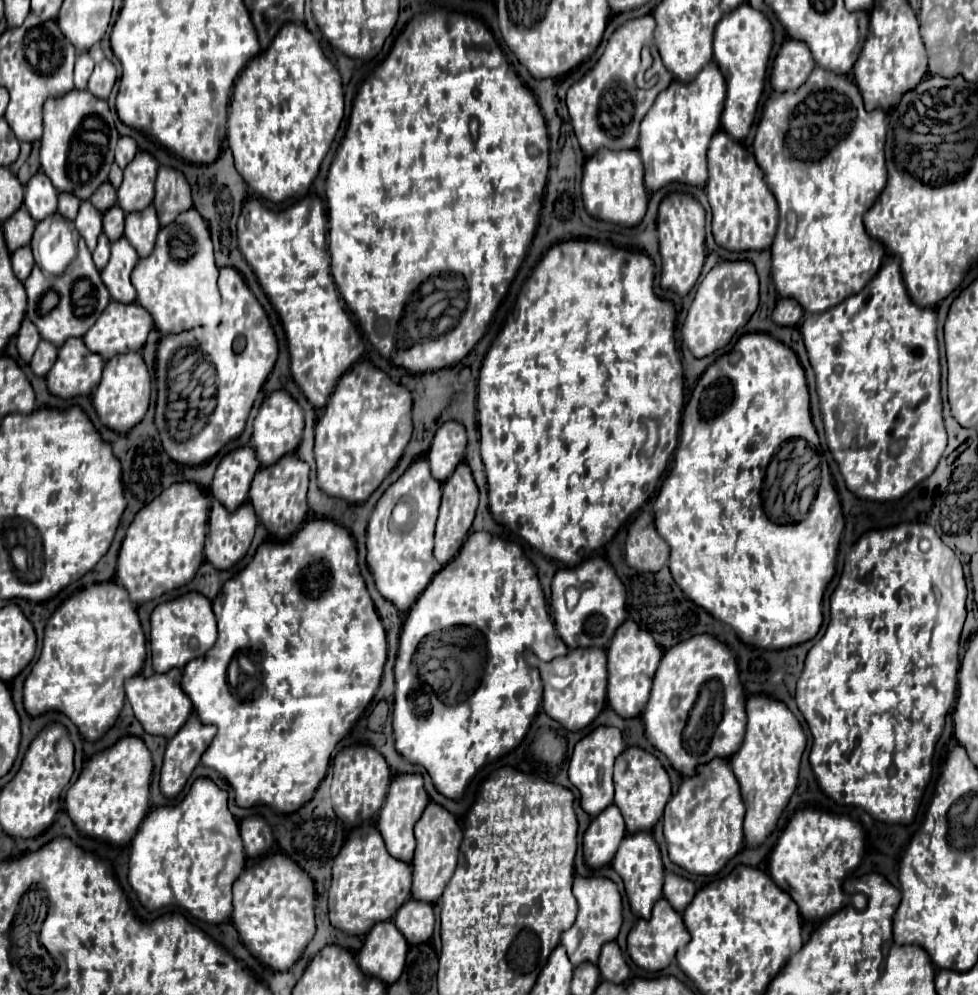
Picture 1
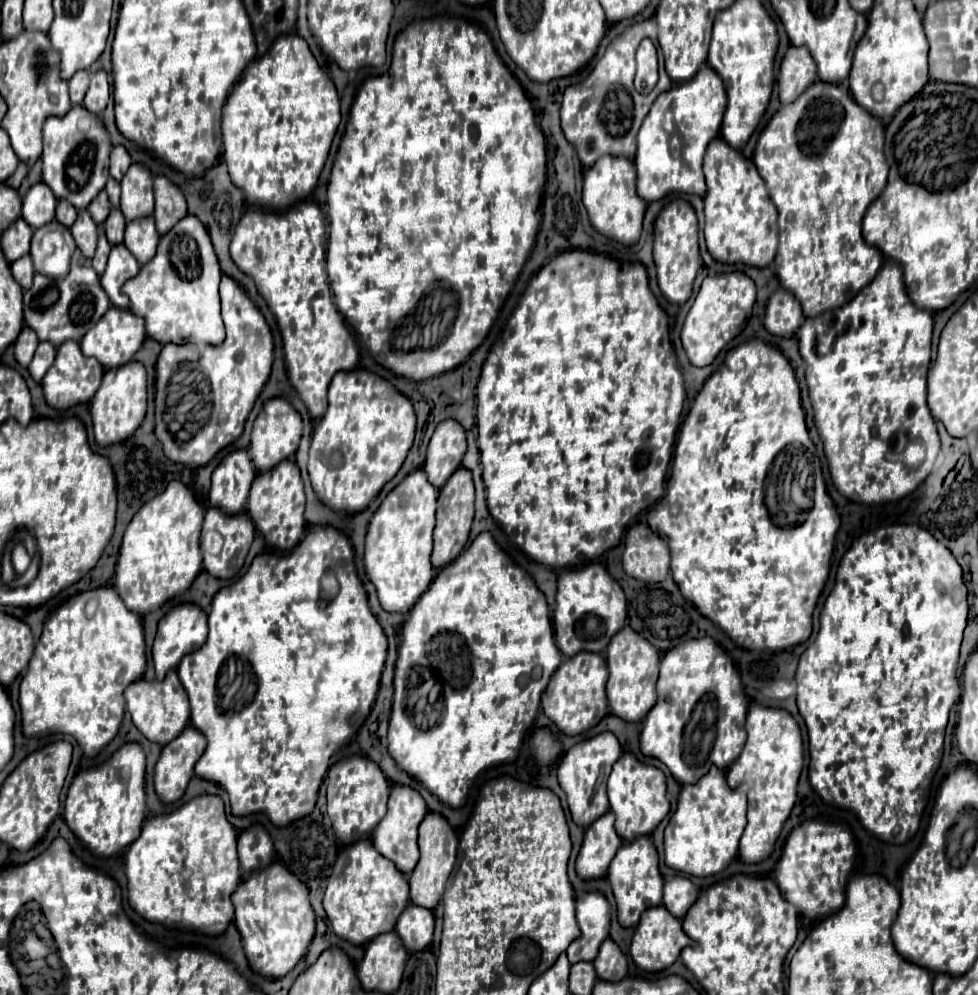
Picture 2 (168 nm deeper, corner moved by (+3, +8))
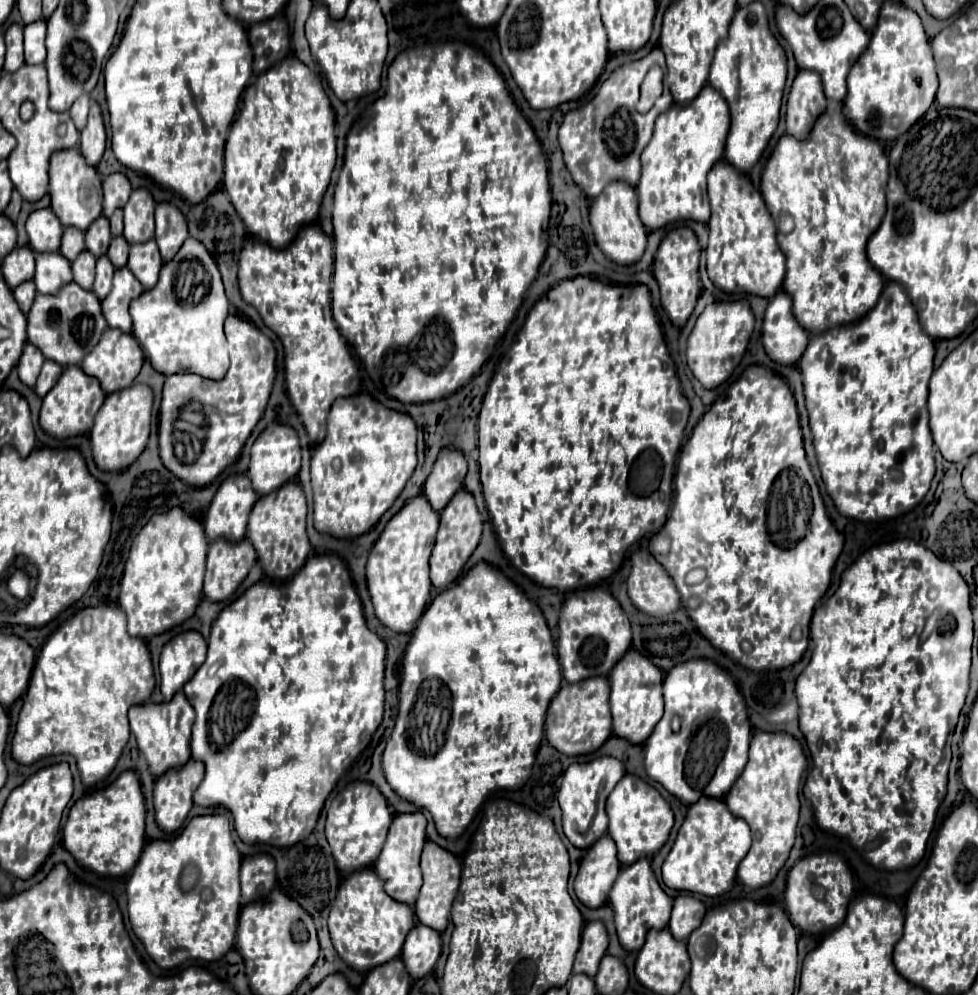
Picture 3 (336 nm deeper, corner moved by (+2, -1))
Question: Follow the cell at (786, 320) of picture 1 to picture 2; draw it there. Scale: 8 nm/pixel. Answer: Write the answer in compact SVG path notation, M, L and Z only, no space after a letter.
M778 289L768 299L764 325L770 333L790 337L802 325L802 319L804 319L804 315L802 315L800 303L796 301L796 297L792 297L792 293L788 293L784 289Z

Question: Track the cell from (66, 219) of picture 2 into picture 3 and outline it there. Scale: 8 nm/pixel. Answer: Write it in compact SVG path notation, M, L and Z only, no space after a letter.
M65 228L63 230L63 240L61 240L61 254L73 262L73 258L77 258L77 254L81 254L85 250L85 242L83 242L83 232L77 228Z

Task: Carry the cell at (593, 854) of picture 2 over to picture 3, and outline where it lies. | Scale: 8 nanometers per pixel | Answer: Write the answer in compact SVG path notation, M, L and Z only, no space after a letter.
M605 834L601 836L583 858L575 878L575 894L587 908L599 908L607 902L607 894L621 870L617 860L617 846Z

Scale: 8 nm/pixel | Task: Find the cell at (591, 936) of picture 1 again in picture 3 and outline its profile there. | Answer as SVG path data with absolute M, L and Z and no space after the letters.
M587 922L583 930L583 938L581 938L581 948L575 958L573 972L589 974L589 978L593 978L597 974L601 958L607 952L607 944L609 944L609 936L603 922Z

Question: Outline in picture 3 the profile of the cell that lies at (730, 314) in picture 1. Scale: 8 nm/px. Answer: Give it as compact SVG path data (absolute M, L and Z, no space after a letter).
M745 300L715 302L703 310L687 340L687 366L691 368L693 376L703 384L703 388L713 390L733 374L747 350L753 324L755 316Z

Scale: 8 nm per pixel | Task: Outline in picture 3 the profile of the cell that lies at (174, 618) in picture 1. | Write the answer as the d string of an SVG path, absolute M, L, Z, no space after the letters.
M183 632L163 646L159 672L161 672L161 692L165 700L173 698L197 668L205 662L207 642L199 632Z

